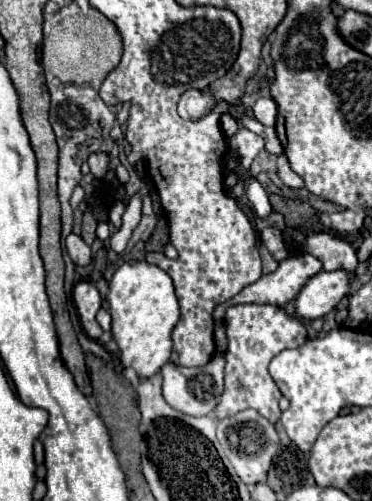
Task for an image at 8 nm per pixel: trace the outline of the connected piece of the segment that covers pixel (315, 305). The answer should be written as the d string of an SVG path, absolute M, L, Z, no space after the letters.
M345 269L319 271L297 295L295 309L299 319L319 319L339 305L349 295L355 273Z

